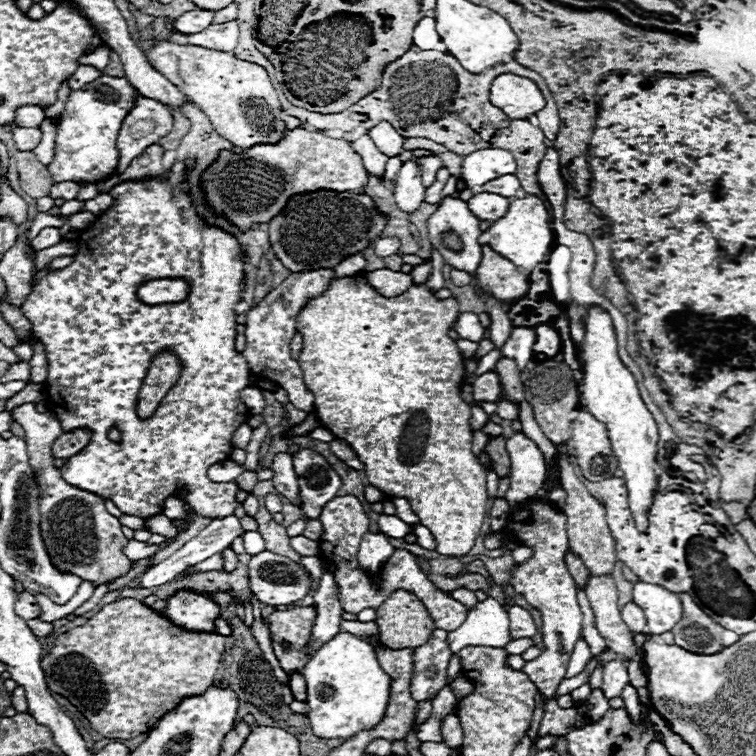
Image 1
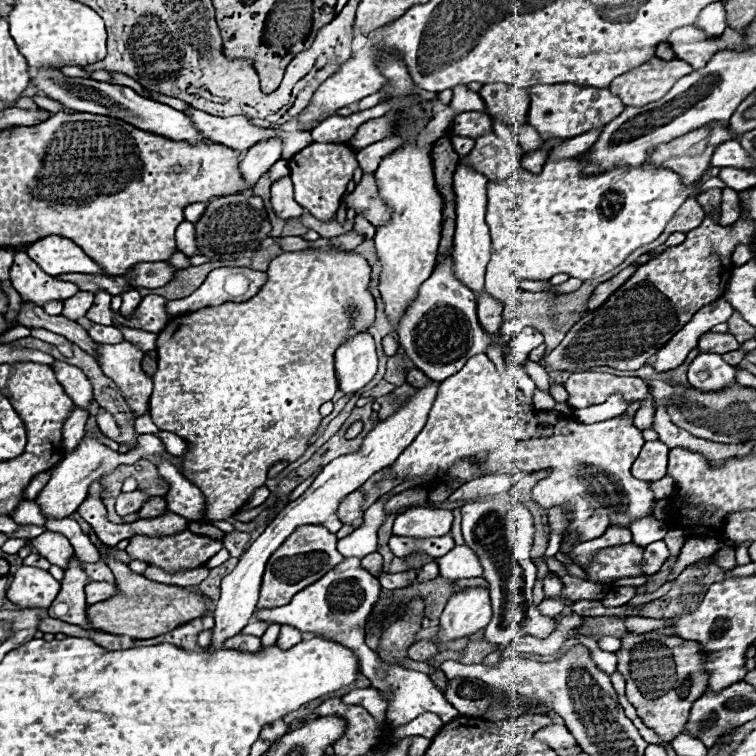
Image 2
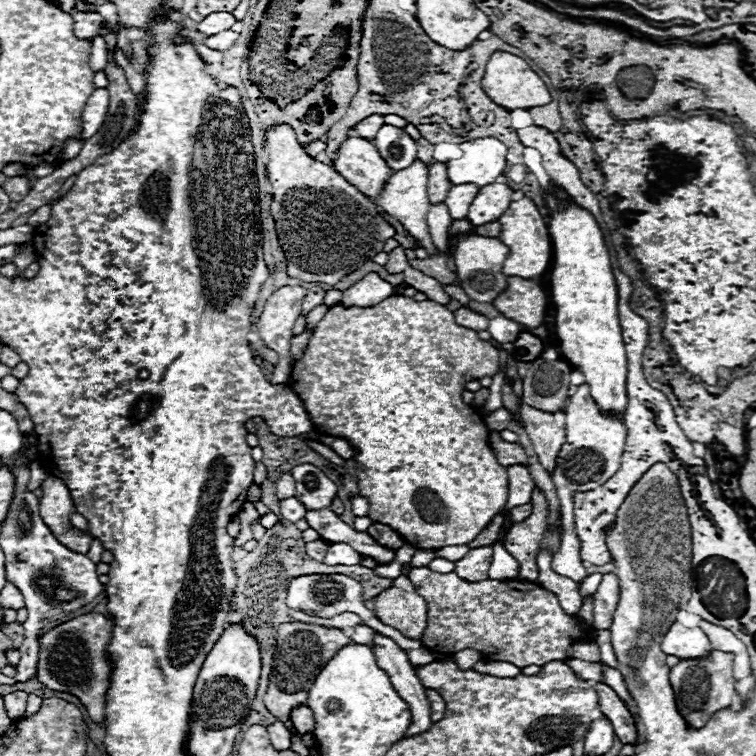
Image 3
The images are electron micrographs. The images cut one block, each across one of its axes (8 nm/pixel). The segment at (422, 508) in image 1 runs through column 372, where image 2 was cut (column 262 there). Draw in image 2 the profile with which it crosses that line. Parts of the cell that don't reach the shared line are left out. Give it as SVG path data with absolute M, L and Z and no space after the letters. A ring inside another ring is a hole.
M300 250L300 252L286 252L270 262L268 268L268 282L264 288L250 300L246 302L224 302L220 306L206 306L202 310L174 316L168 326L158 334L156 340L156 350L158 350L158 370L154 380L154 392L150 398L150 416L154 424L160 430L174 432L182 440L186 440L190 446L188 450L180 456L182 460L182 474L188 478L194 486L200 488L200 492L206 498L206 510L204 516L206 520L228 520L234 516L242 504L248 502L248 498L254 494L256 488L264 486L266 474L272 464L288 460L294 462L298 460L306 448L308 448L308 438L320 428L322 414L320 406L336 394L336 374L334 374L334 352L336 348L350 336L368 330L368 326L374 322L376 316L376 306L374 298L368 292L368 282L370 282L370 266L362 256L354 256L350 252L338 252L338 250Z

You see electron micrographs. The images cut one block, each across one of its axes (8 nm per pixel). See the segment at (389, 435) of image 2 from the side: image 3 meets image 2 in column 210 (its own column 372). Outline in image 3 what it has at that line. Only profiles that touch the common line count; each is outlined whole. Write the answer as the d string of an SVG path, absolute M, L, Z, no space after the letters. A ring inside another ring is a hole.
M380 632L374 634L374 642L370 648L378 658L378 666L382 666L390 674L394 688L398 690L398 694L402 694L402 698L406 698L406 704L410 706L412 724L406 732L406 738L426 732L432 724L430 706L426 700L426 688L420 684L406 652L392 638Z

